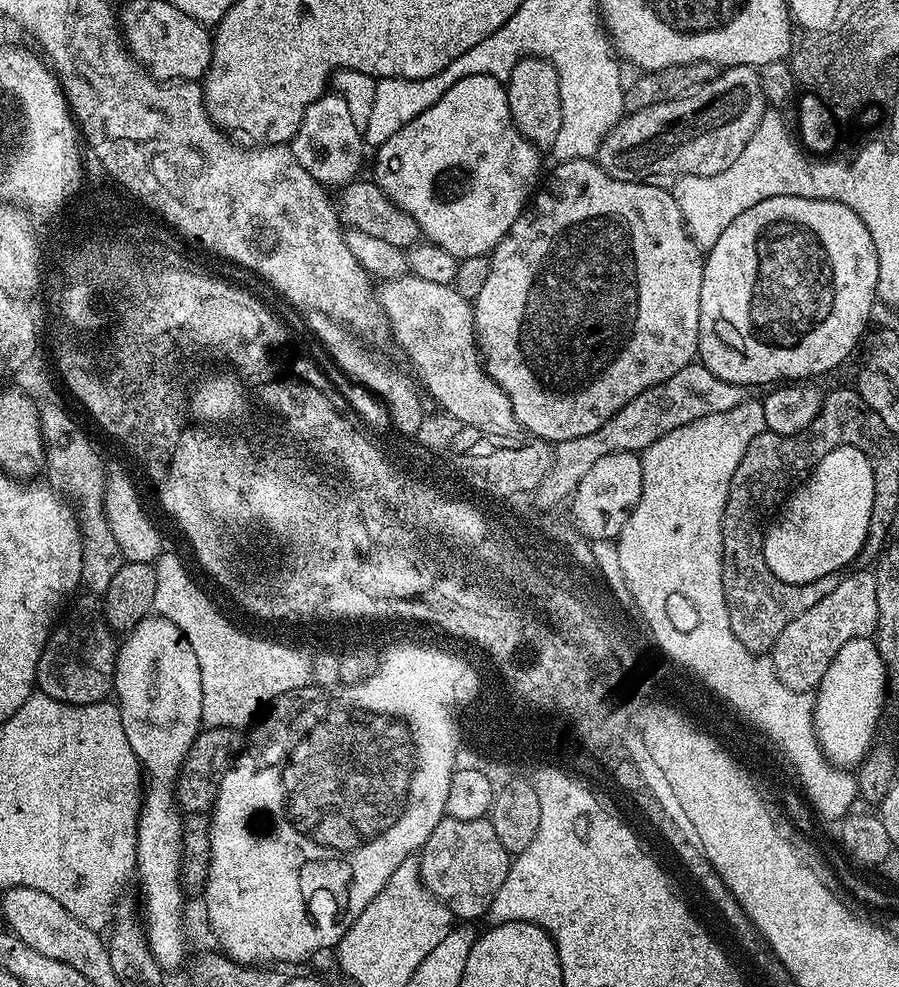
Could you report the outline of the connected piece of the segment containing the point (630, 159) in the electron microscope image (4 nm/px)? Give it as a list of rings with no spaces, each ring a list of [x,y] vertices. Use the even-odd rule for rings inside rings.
[[[746,64],[738,66],[737,68],[724,68],[720,76],[714,78],[714,82],[710,82],[704,88],[699,88],[696,92],[691,92],[689,96],[683,96],[683,98],[675,100],[674,102],[662,102],[658,106],[650,106],[646,110],[627,113],[627,115],[618,121],[616,127],[609,132],[607,138],[600,143],[598,163],[602,170],[606,170],[606,174],[610,174],[619,180],[671,189],[672,185],[684,176],[709,176],[710,174],[718,174],[722,170],[726,170],[726,166],[730,166],[730,162],[734,162],[734,158],[738,158],[738,154],[742,154],[742,150],[746,150],[746,142],[750,142],[754,130],[758,130],[765,111],[766,101],[764,98],[764,85],[762,83],[761,73],[755,67]]]

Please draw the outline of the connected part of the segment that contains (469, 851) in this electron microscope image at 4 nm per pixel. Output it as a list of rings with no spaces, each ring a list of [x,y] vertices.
[[[450,815],[434,826],[430,838],[418,853],[420,862],[420,876],[424,884],[439,898],[443,904],[451,910],[453,917],[464,922],[476,922],[480,915],[487,913],[494,902],[494,894],[502,890],[502,886],[508,883],[508,870],[510,867],[510,853],[498,834],[494,830],[491,819],[482,820],[455,820]]]

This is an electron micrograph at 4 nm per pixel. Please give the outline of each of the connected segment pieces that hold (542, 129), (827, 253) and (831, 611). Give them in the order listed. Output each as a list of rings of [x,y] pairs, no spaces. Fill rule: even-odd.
[[[525,56],[517,62],[506,81],[508,105],[512,121],[518,131],[536,145],[537,149],[555,149],[558,130],[562,130],[562,98],[560,97],[560,79],[556,68],[548,60],[539,60],[537,56]]]
[[[779,196],[766,198],[766,202],[758,202],[758,206],[750,206],[746,214],[738,214],[726,230],[722,230],[722,238],[707,249],[702,274],[702,294],[700,295],[700,319],[698,320],[698,360],[705,368],[712,371],[717,378],[731,384],[775,385],[777,382],[804,382],[807,376],[820,376],[831,368],[836,368],[852,351],[857,351],[866,329],[868,319],[872,316],[872,303],[877,303],[878,293],[878,254],[874,250],[874,238],[870,238],[870,230],[850,210],[850,206],[842,206],[842,202],[833,200],[811,200],[810,198],[794,198]]]
[[[856,570],[853,573],[853,576],[845,575],[840,579],[838,586],[834,586],[822,602],[815,603],[806,614],[798,614],[798,618],[778,634],[778,642],[770,653],[772,669],[790,690],[812,692],[819,688],[830,662],[834,662],[838,650],[842,650],[846,642],[868,638],[875,633],[878,622],[875,571]]]

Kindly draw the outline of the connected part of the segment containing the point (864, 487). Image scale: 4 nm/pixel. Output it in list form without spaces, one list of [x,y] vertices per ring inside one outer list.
[[[849,444],[830,450],[830,454],[819,460],[803,477],[802,482],[791,489],[790,495],[775,513],[776,521],[773,524],[771,521],[767,525],[764,533],[766,566],[770,566],[772,573],[782,578],[782,582],[791,584],[814,582],[818,578],[826,578],[830,574],[844,570],[847,564],[851,565],[855,561],[866,542],[873,506],[874,474],[866,454],[862,454],[862,450]]]

